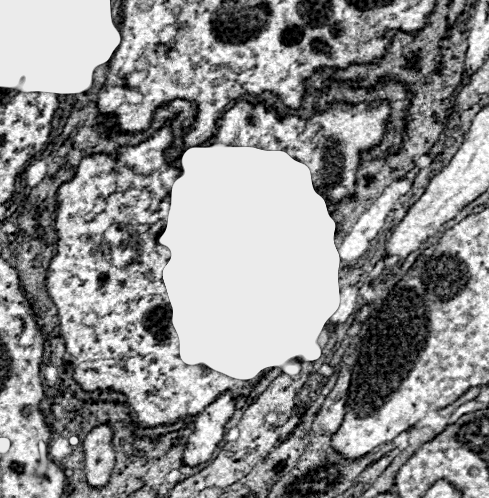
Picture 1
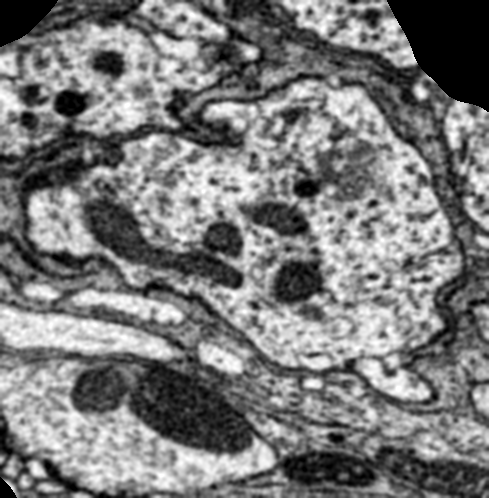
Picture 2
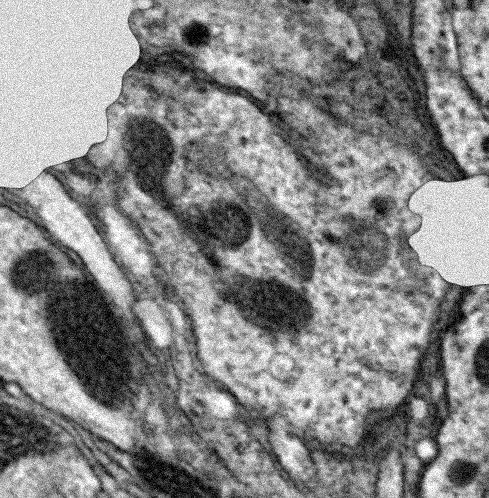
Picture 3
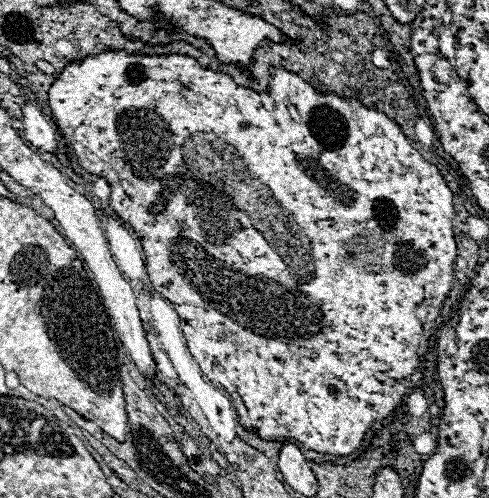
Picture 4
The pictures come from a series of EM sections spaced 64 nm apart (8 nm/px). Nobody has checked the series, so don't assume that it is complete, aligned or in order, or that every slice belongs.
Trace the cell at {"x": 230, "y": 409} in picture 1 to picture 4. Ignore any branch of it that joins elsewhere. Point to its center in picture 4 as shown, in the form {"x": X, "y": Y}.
{"x": 295, "y": 470}

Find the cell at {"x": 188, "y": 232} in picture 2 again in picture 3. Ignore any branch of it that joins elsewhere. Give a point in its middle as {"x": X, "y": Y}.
{"x": 218, "y": 187}

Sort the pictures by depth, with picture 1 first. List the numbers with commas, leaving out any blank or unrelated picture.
1, 2, 3, 4

